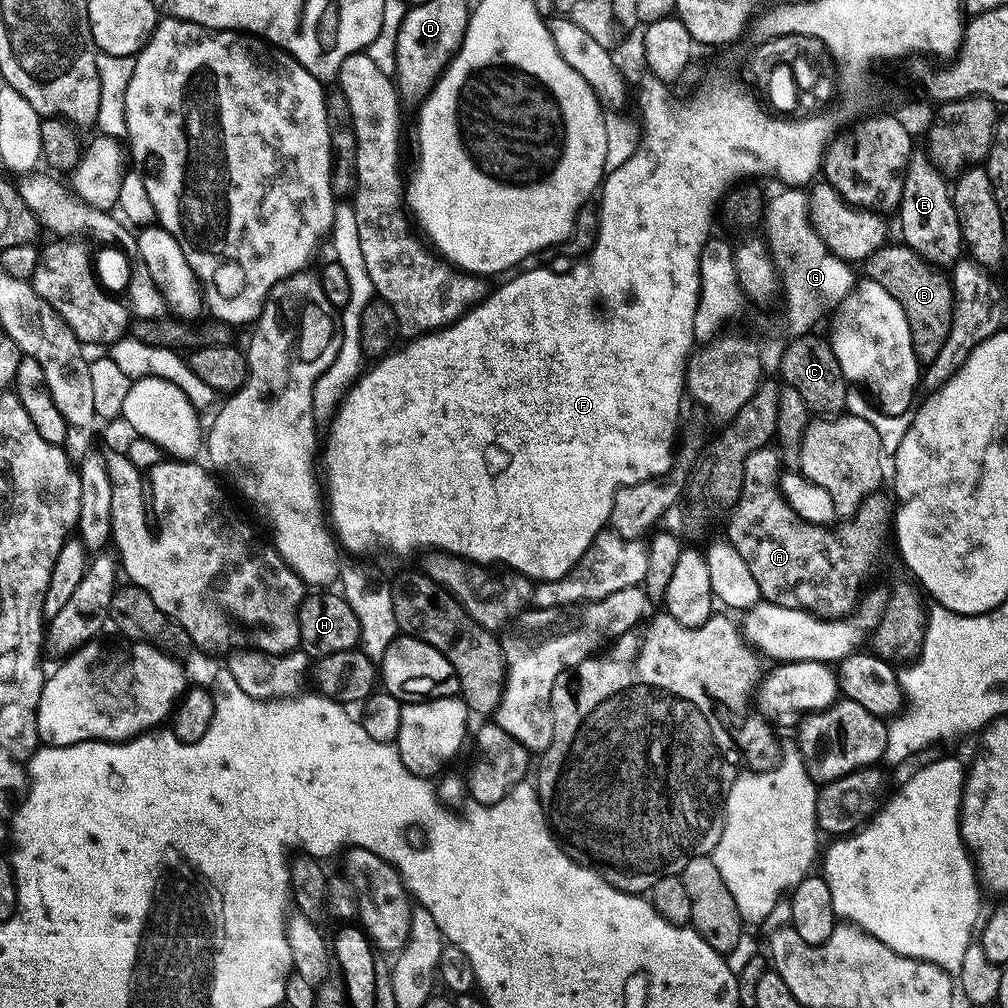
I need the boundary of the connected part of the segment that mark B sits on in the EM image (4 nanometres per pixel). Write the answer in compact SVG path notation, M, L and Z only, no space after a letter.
M903 242L885 243L883 248L874 250L868 259L863 261L863 275L869 280L878 282L898 306L902 306L902 314L906 314L906 322L910 322L910 338L914 346L914 354L921 365L938 358L942 350L942 342L950 334L952 325L952 282L944 276L939 267L927 264L920 255Z

